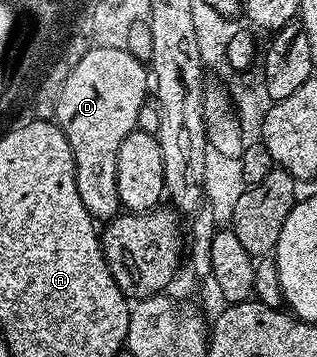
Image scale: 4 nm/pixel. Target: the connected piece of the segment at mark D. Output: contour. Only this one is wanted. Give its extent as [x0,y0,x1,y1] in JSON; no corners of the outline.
[53,45,148,223]

